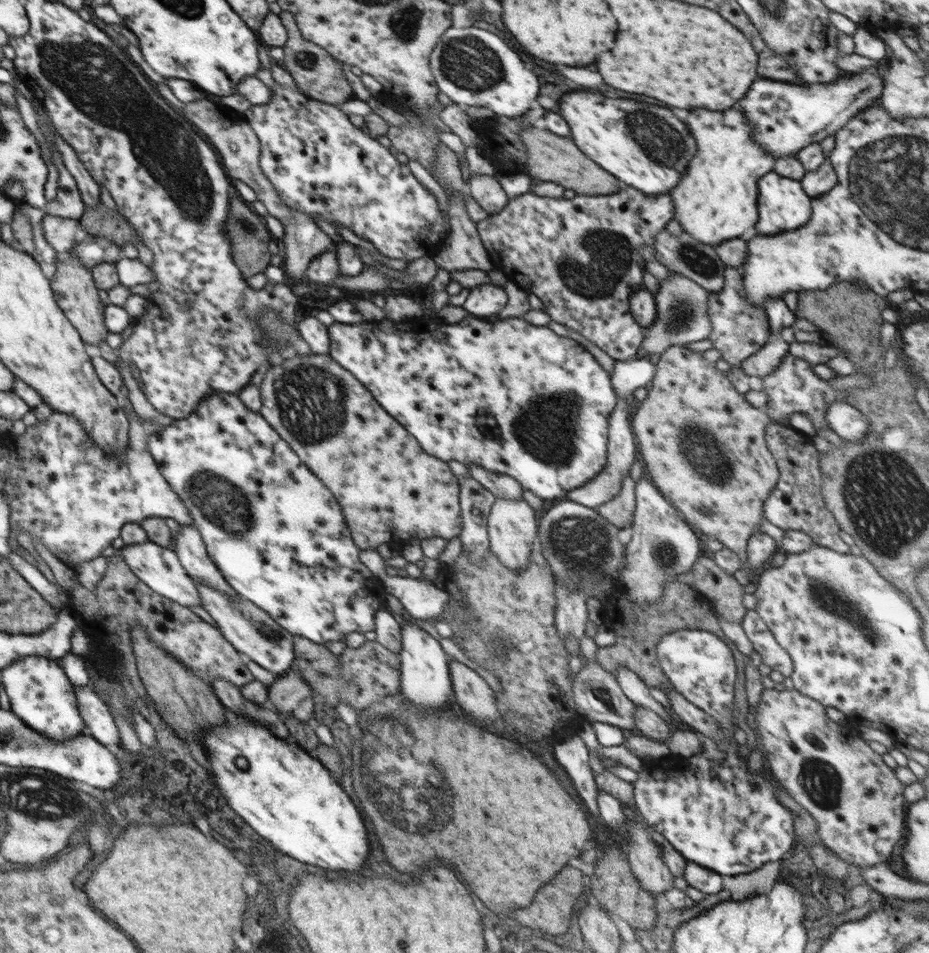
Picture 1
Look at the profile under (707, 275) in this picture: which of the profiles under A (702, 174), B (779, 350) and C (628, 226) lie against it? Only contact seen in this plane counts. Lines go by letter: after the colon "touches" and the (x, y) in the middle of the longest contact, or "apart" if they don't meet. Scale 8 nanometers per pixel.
A: touches (698, 239)
B: apart
C: touches (653, 241)

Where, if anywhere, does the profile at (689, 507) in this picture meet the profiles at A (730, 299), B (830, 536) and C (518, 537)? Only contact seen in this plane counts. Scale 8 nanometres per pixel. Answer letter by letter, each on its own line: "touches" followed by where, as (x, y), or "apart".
A: touches (733, 385)
B: touches (776, 467)
C: apart

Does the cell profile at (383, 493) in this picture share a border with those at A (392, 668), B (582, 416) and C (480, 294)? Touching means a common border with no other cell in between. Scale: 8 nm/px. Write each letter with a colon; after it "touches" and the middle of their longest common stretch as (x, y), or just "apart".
A: apart
B: touches (385, 409)
C: apart

